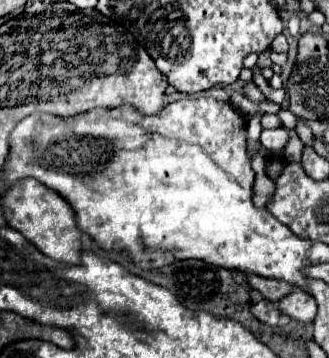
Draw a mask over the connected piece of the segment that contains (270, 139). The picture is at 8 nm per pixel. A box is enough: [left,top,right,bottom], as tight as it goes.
[262,128,288,152]

